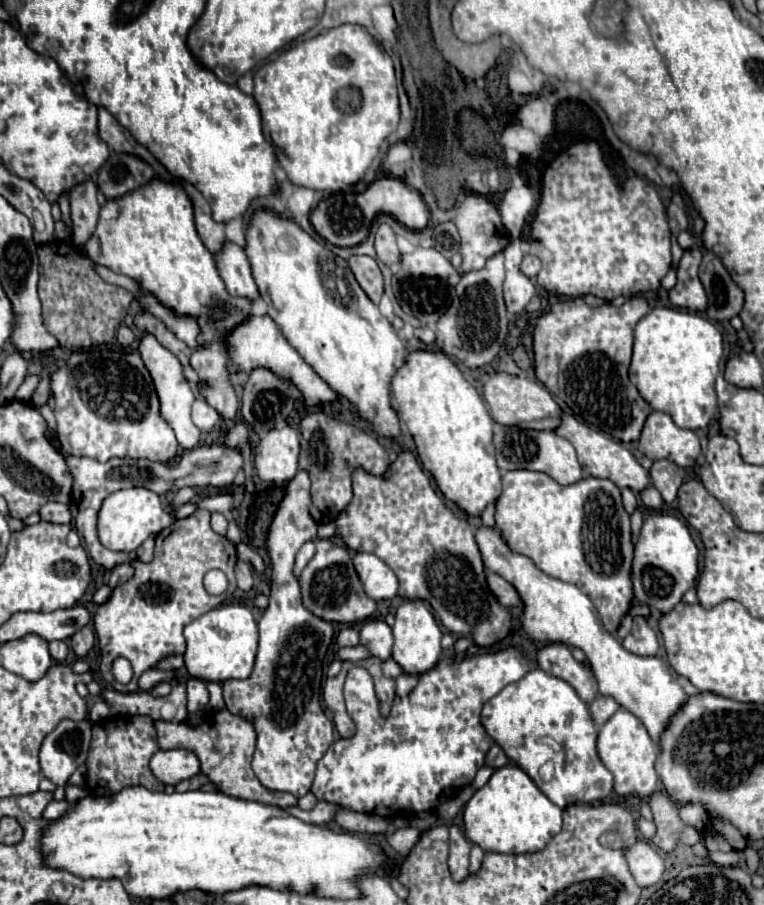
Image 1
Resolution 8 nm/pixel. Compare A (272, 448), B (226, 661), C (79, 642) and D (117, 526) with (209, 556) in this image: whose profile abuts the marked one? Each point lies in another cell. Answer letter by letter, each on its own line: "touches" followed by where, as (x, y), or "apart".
A: apart
B: touches (190, 622)
C: touches (95, 637)
D: touches (166, 528)

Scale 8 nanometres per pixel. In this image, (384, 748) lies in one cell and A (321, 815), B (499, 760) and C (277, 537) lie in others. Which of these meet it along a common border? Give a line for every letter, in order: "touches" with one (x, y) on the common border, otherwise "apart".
A: touches (330, 802)
B: touches (486, 754)
C: touches (317, 763)

